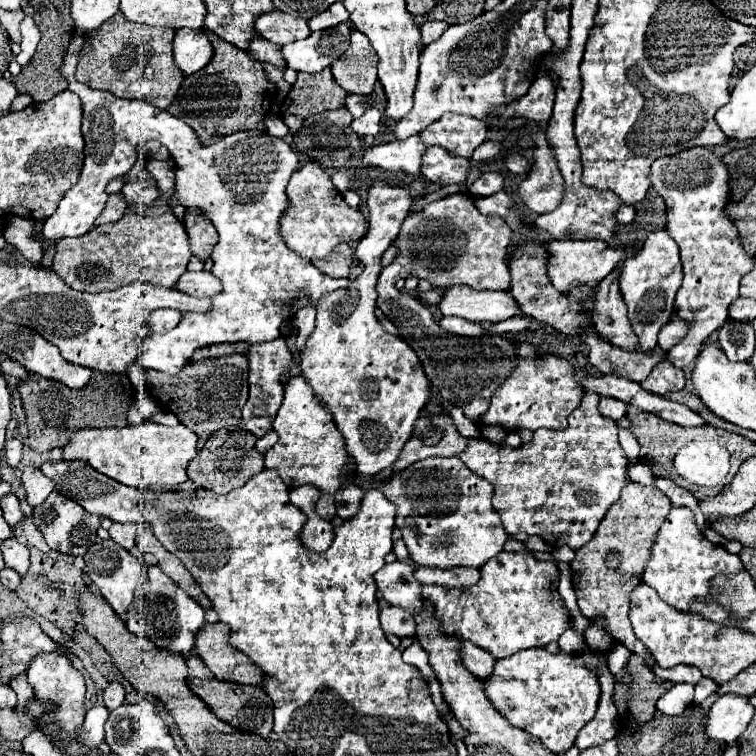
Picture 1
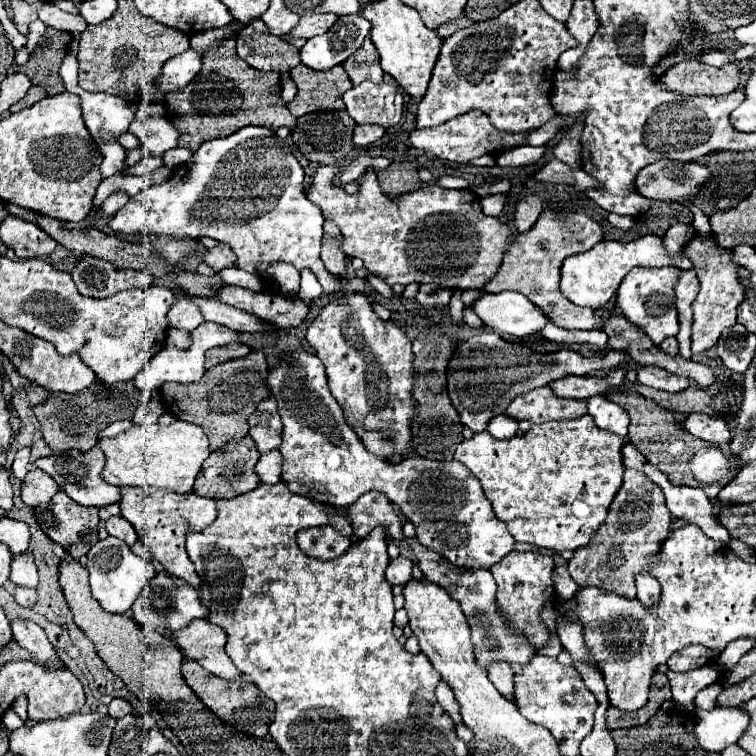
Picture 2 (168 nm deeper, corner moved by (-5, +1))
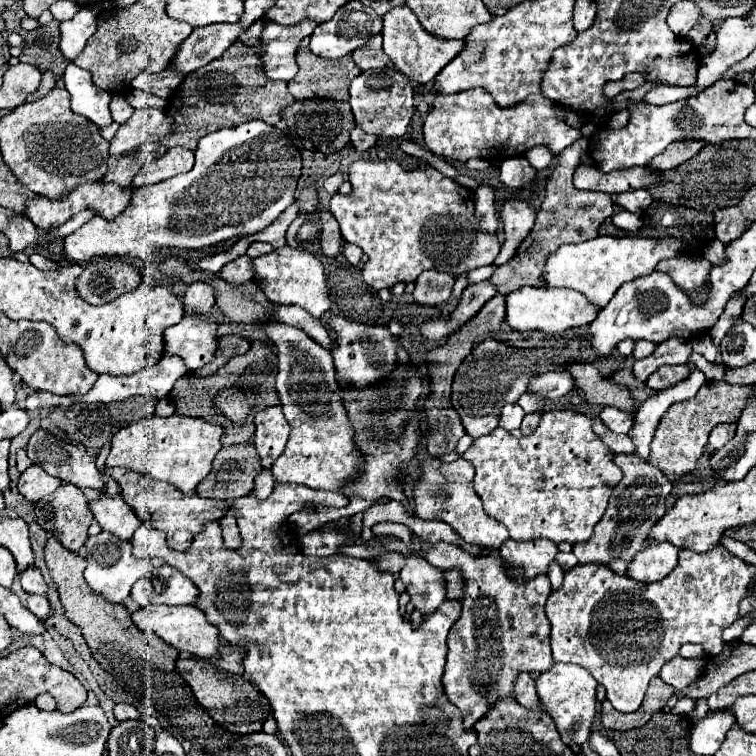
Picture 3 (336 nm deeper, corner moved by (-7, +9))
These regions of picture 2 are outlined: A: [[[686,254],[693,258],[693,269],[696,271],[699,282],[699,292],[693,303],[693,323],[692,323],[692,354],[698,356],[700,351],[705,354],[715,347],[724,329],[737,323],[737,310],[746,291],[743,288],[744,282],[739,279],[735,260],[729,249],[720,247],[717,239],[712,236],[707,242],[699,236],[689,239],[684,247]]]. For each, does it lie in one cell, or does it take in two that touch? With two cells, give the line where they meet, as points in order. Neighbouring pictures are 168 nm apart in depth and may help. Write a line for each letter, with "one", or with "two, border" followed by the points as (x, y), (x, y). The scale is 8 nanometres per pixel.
A: one

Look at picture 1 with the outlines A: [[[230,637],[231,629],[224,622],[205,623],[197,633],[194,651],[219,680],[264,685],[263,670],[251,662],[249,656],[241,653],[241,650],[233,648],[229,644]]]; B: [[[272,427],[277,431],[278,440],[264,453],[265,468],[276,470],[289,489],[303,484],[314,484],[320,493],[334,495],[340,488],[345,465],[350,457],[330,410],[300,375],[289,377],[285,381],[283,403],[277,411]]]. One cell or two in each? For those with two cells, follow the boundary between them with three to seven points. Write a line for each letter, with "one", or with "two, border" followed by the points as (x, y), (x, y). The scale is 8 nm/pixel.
A: one
B: one

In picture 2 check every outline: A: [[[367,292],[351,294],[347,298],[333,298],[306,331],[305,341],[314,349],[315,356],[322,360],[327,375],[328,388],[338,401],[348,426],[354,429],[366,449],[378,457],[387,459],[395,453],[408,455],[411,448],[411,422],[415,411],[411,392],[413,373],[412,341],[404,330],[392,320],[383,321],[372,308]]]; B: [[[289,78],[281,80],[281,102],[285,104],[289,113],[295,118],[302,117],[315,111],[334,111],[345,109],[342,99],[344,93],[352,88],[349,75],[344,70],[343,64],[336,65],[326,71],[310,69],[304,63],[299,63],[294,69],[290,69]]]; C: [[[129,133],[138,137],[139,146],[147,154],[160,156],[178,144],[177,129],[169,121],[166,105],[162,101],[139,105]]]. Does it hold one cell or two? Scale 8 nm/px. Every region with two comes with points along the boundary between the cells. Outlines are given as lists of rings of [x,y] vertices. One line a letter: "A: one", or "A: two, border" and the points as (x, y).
A: one
B: two, border (290, 76), (295, 83), (296, 91), (293, 97), (285, 104)
C: one

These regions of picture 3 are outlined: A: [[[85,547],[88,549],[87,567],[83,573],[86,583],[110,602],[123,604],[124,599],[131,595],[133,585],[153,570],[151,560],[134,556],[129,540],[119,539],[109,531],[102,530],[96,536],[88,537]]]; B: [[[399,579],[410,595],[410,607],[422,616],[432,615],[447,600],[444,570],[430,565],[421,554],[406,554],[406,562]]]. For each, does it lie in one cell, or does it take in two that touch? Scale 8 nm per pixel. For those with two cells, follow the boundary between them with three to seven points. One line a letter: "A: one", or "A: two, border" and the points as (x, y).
A: one
B: one

